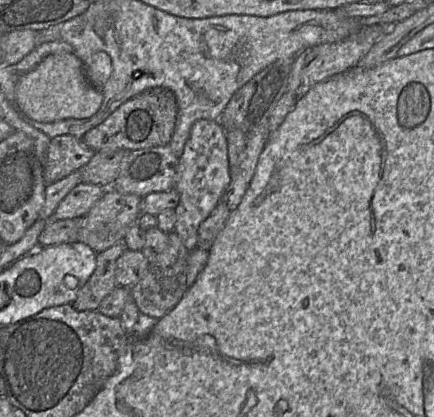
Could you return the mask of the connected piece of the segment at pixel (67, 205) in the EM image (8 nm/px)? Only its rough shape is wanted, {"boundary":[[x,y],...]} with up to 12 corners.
{"boundary":[[80,183],[56,208],[53,220],[85,216],[107,188]]}

